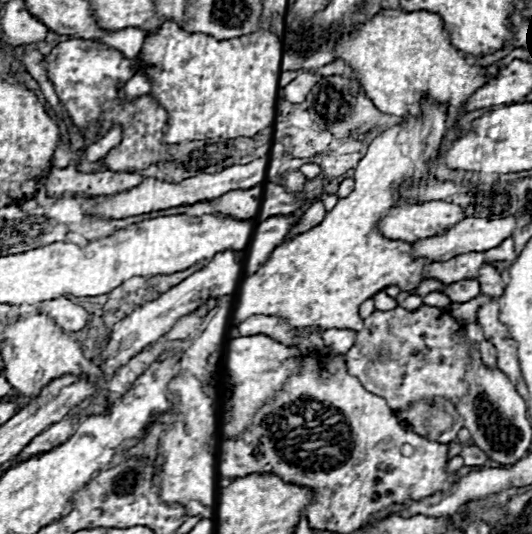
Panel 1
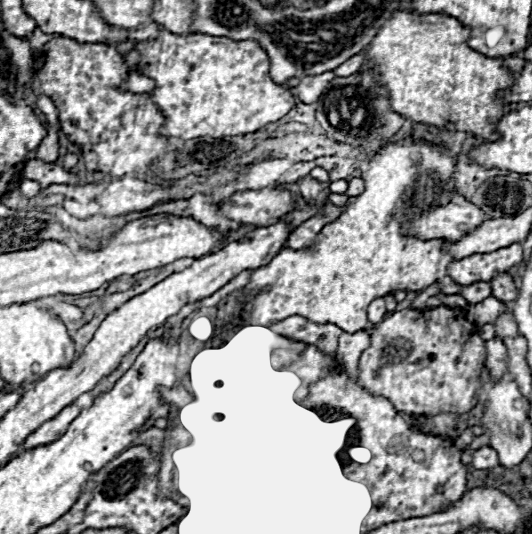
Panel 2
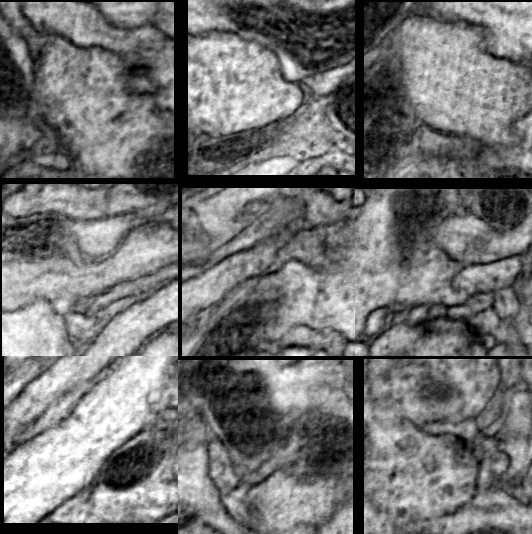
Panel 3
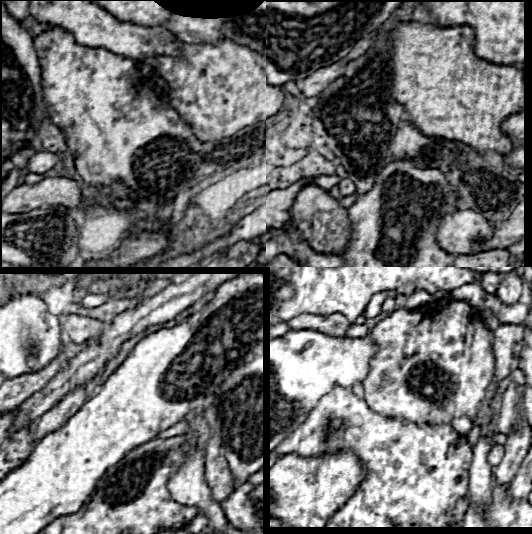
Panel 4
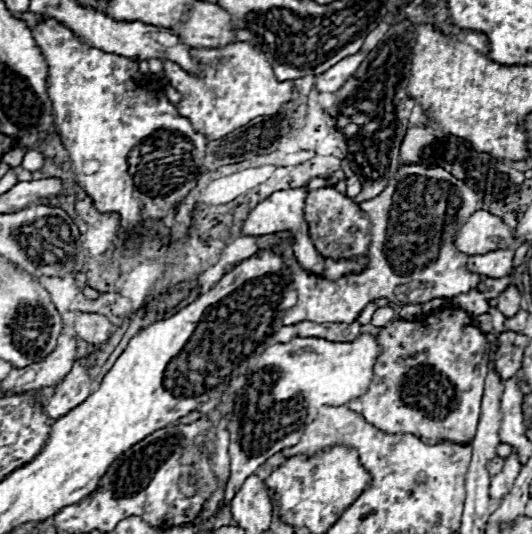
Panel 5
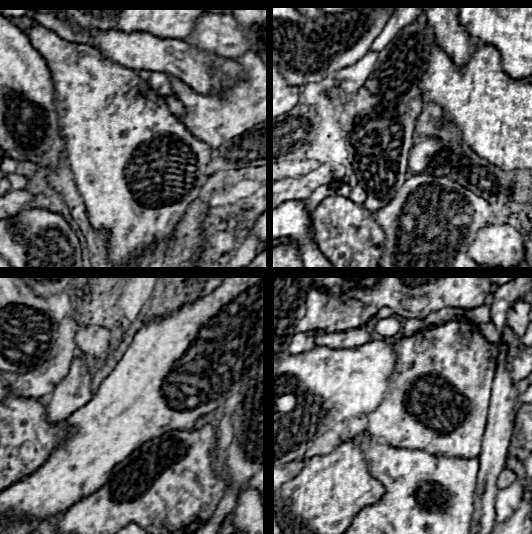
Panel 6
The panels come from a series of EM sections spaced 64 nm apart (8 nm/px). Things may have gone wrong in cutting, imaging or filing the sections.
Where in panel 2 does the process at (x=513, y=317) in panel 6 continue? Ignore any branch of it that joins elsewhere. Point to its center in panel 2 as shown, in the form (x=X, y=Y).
(x=503, y=288)

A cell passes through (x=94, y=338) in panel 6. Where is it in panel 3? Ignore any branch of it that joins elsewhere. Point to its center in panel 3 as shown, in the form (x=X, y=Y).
(x=80, y=326)

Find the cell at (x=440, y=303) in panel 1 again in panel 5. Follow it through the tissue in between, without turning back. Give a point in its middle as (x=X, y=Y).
(x=473, y=302)

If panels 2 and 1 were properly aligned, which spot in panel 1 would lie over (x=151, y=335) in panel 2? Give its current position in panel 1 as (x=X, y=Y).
(x=165, y=336)

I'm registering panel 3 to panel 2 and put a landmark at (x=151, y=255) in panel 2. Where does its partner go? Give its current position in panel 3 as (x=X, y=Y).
(x=153, y=261)

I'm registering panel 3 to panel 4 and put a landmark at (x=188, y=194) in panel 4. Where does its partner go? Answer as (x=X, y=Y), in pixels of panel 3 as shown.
(x=190, y=202)

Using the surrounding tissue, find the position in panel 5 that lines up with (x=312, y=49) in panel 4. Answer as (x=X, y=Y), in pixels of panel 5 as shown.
(x=321, y=47)

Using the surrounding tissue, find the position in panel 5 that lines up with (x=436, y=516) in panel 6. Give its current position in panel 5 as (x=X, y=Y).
(x=428, y=506)

